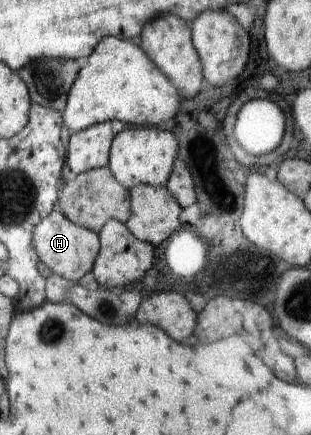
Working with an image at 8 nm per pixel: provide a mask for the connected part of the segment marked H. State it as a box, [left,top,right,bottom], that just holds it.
[32,209,100,282]

